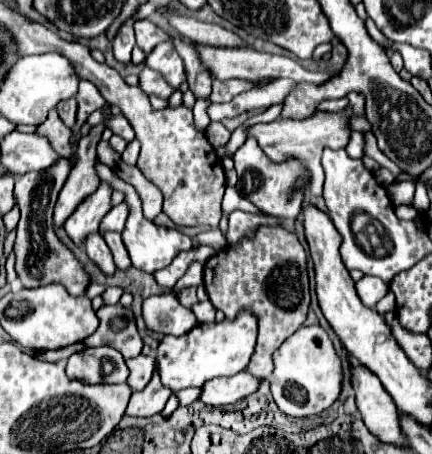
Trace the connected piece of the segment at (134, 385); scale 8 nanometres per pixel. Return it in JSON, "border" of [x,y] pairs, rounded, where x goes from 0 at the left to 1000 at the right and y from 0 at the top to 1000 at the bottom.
{"border":[[[317,784],[294,793],[294,811],[299,811],[299,833],[294,846],[303,859],[326,859],[345,846],[345,833],[359,819],[359,789],[354,784]]]}

